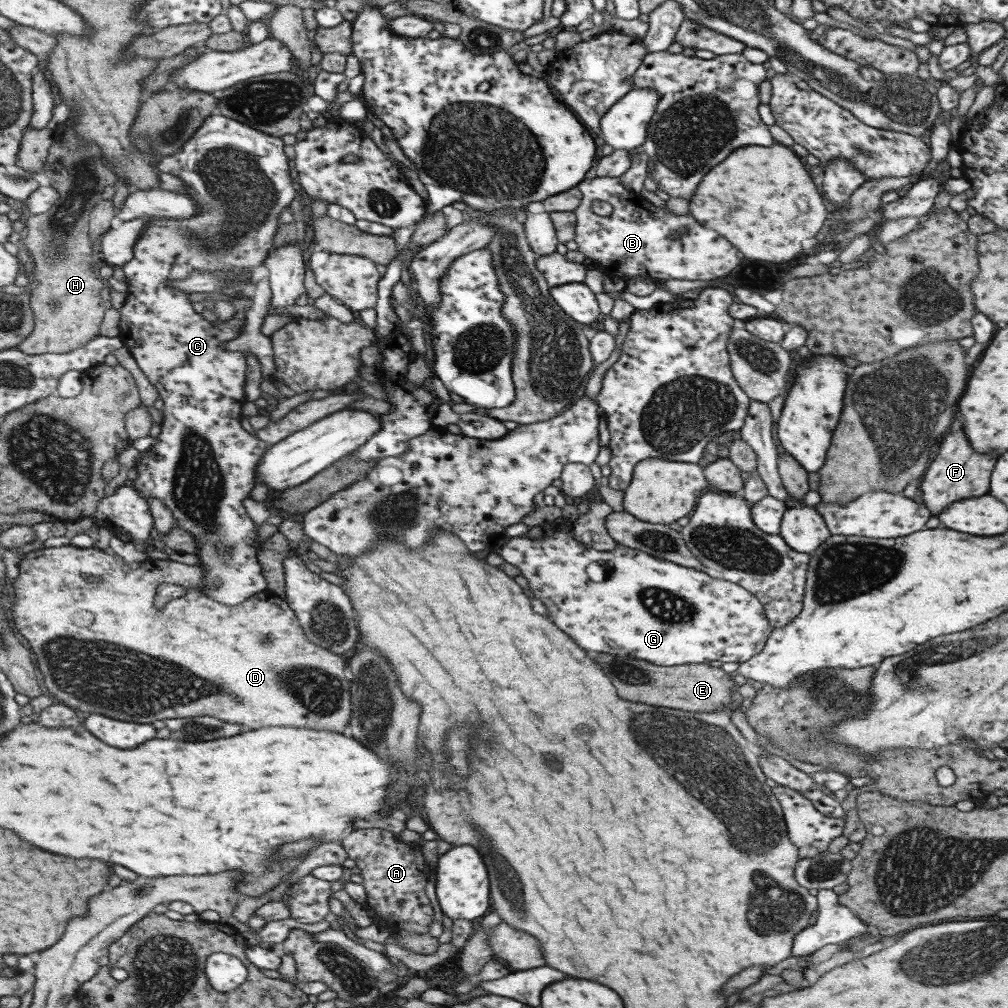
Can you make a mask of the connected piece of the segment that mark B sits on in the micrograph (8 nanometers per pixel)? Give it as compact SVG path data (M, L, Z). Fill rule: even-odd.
M589 174L576 185L582 194L579 206L572 210L575 219L573 240L577 244L577 249L585 257L592 258L595 269L601 272L602 276L609 276L613 280L622 279L626 281L631 277L644 278L655 284L655 281L665 281L669 278L673 280L703 280L709 281L713 278L726 276L731 268L739 264L737 250L719 234L705 230L695 218L689 213L686 215L671 215L665 211L665 207L653 206L633 191L626 190L619 183L619 177L589 177ZM591 202L607 202L613 210L607 216L598 216L591 211ZM678 228L687 228L687 233L681 235L679 239L672 239L671 234Z

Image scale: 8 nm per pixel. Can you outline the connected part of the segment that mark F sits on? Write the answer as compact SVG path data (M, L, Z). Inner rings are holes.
M963 430L947 434L937 450L937 456L931 460L919 479L918 490L921 491L922 504L932 516L937 516L941 513L939 510L943 510L951 502L985 494L989 489L989 474L995 458L997 454L975 454L975 450L971 450L969 442L963 436Z

